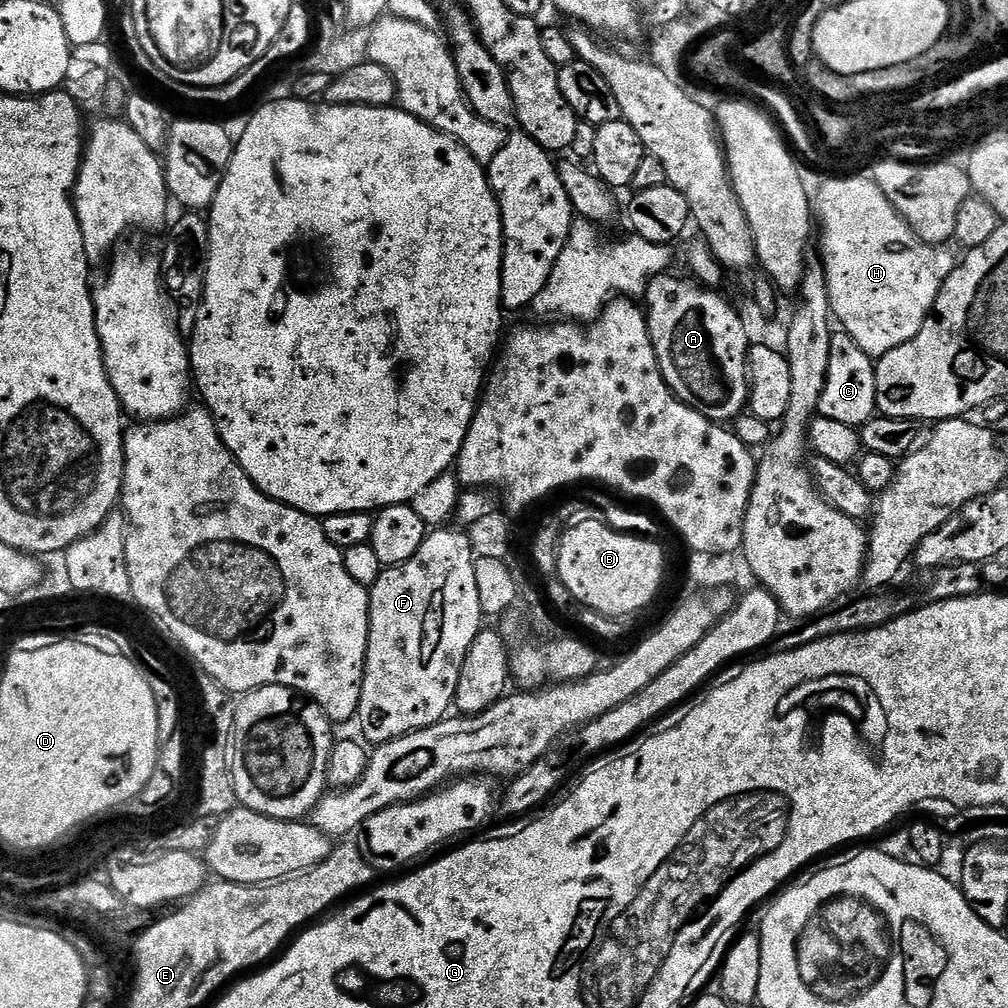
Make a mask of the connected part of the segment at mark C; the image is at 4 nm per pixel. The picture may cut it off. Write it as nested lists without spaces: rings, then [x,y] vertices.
[[[846,334],[832,337],[830,370],[826,374],[826,386],[822,390],[819,415],[825,420],[842,422],[859,430],[876,411],[876,366],[873,357],[866,355]]]

